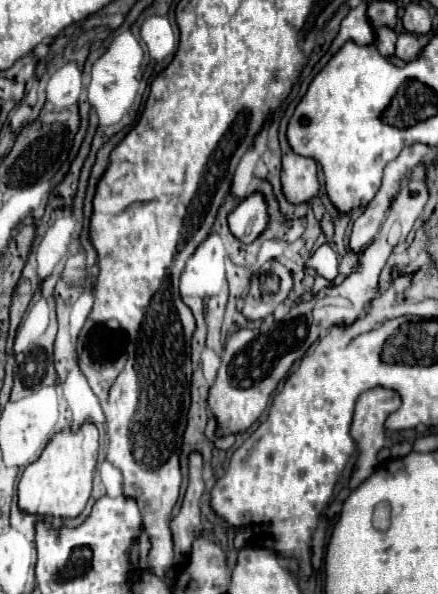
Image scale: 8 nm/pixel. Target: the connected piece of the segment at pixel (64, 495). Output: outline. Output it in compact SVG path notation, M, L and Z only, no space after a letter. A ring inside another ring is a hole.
M84 422L76 432L62 430L58 432L48 446L44 448L42 456L30 464L18 484L18 506L24 512L40 514L40 516L60 516L60 518L76 518L92 490L92 476L98 458L98 428L90 422Z

